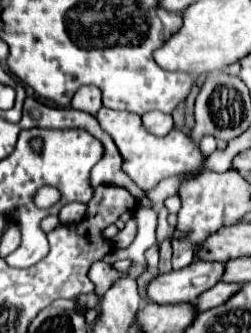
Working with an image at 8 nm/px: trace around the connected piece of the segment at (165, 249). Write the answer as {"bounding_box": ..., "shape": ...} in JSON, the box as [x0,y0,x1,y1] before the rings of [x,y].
{"bounding_box":[159,238,171,272],"shape":[[[165,238],[159,242],[159,272],[171,270],[171,240]]]}

